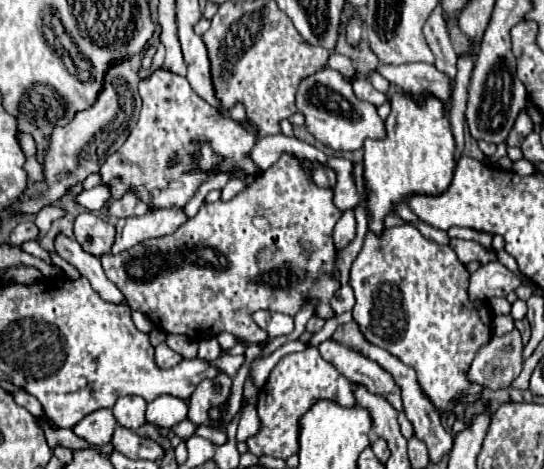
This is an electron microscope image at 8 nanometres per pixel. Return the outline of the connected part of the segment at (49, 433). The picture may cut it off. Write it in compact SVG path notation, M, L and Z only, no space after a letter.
M38 417L38 425L44 431L44 437L48 441L48 445L52 449L56 447L68 447L72 451L82 451L82 449L90 449L92 443L88 443L84 437L78 437L72 429L62 429L62 427L52 427L48 421L44 421L42 417Z

